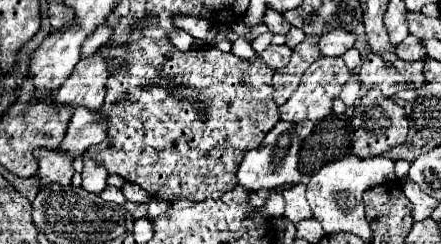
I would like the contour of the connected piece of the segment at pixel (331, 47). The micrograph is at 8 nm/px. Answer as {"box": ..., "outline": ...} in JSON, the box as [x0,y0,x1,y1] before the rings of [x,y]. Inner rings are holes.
{"box":[319,29,355,57],"outline":[[[333,29],[325,35],[321,35],[319,39],[319,51],[321,55],[331,55],[331,57],[339,57],[343,55],[347,49],[351,49],[355,43],[355,35],[347,33],[343,29]]]}

